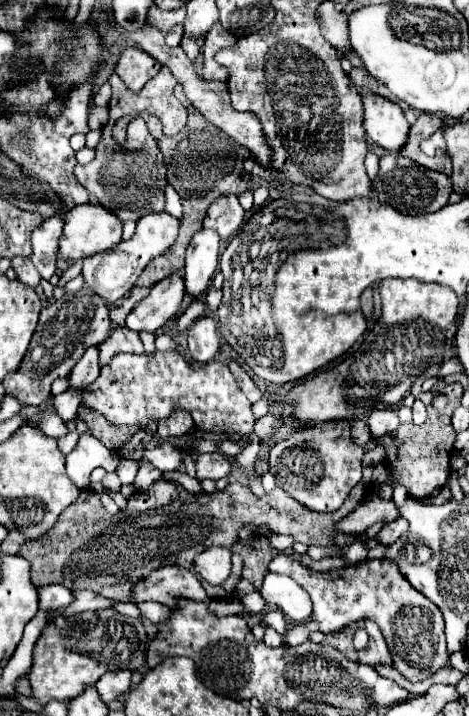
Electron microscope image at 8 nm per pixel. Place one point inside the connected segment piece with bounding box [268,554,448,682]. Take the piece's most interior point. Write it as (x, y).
(375, 590)

